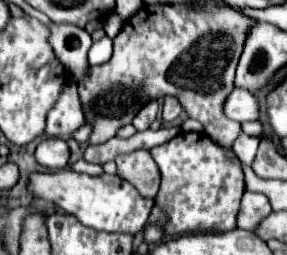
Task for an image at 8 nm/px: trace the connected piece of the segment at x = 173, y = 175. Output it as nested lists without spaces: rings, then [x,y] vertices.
[[[181,132],[173,140],[153,148],[151,154],[161,170],[161,188],[155,198],[155,204],[167,214],[167,226],[165,226],[167,236],[181,236],[189,232],[229,232],[237,228],[235,220],[241,196],[245,192],[243,172],[227,158],[225,150],[217,146],[217,142],[213,142],[203,132]]]

